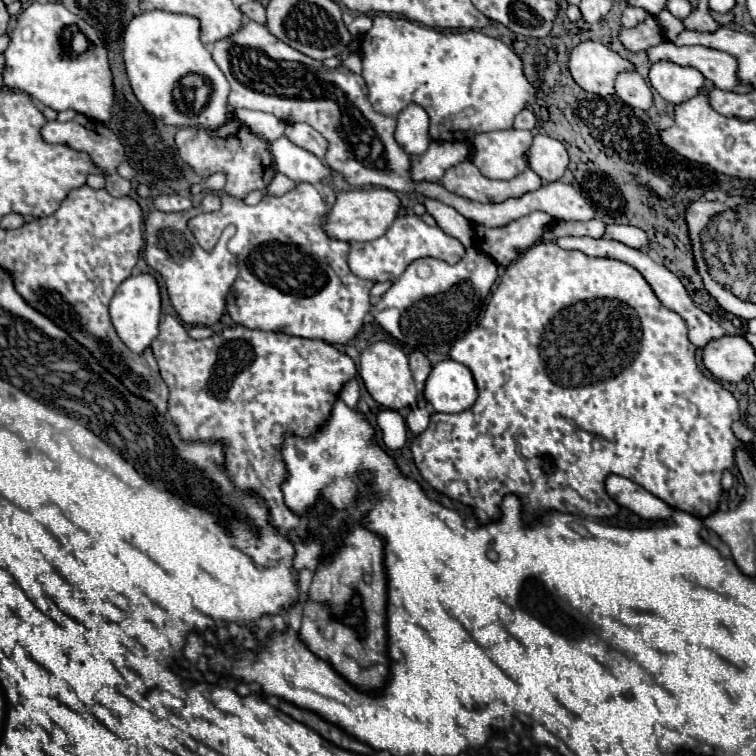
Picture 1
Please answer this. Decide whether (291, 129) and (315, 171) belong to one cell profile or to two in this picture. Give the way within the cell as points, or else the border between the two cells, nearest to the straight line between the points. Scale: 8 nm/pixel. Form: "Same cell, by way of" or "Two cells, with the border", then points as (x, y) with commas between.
Two cells, with the border (284, 135), (287, 136), (294, 144), (297, 144), (298, 146), (301, 146), (302, 148), (309, 150), (318, 158), (324, 160)

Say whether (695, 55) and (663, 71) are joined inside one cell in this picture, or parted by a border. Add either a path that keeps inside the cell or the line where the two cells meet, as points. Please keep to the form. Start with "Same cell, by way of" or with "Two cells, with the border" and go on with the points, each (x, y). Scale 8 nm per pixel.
Two cells, with the border (652, 64), (667, 60), (681, 67), (695, 68), (704, 75), (706, 82)

